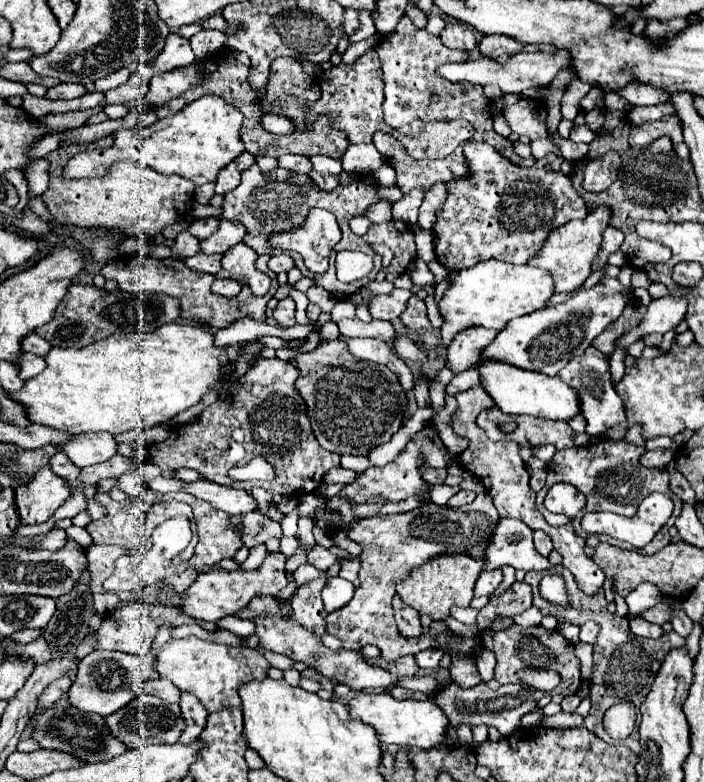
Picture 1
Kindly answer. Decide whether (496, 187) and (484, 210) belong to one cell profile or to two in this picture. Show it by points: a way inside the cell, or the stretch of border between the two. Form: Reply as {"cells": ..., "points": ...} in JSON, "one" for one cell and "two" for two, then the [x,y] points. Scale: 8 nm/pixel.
{"cells":"one","points":[[491,192],[488,213]]}

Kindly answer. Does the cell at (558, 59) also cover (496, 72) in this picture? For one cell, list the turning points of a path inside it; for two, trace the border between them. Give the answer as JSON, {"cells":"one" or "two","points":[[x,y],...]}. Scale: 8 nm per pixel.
{"cells":"one","points":[[528,72]]}

